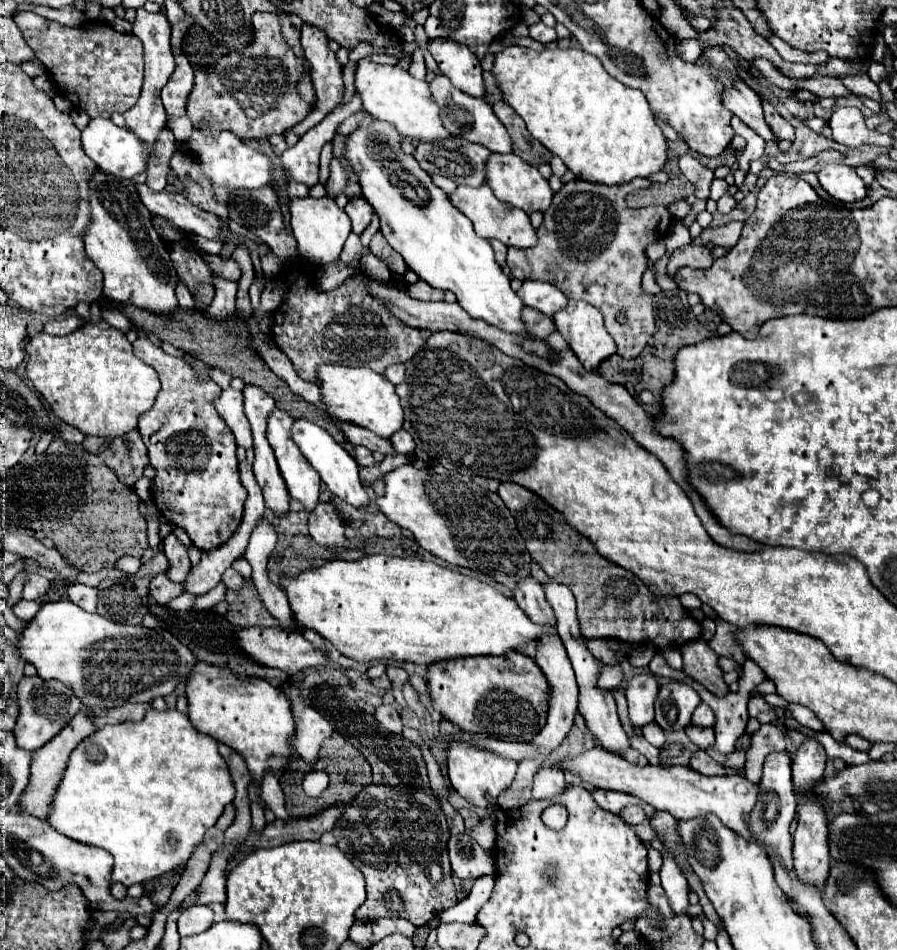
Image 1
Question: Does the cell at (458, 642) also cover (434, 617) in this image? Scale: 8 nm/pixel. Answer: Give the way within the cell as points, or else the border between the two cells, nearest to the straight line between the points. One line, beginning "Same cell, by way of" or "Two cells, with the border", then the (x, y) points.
Same cell, by way of (448, 618)

